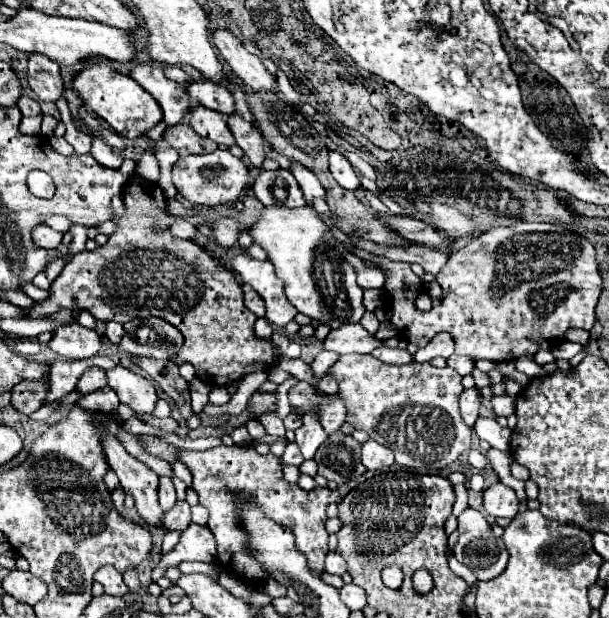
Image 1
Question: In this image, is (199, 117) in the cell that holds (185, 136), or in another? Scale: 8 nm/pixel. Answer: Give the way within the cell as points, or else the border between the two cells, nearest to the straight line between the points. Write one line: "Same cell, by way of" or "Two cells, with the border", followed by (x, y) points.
Two cells, with the border (187, 121), (200, 136), (216, 142), (221, 147)

